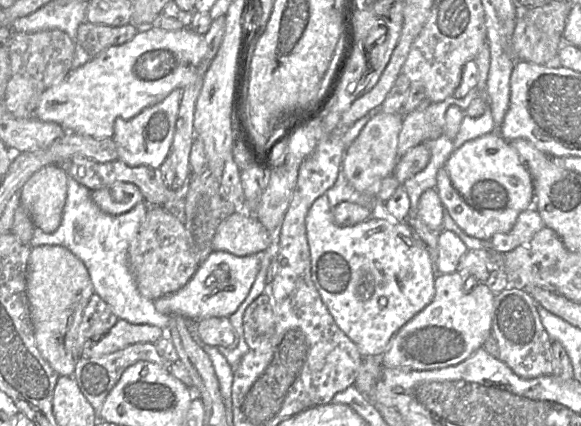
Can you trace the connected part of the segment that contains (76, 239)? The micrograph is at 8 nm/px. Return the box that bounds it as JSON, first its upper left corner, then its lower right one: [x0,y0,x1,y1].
[30,177,171,330]

